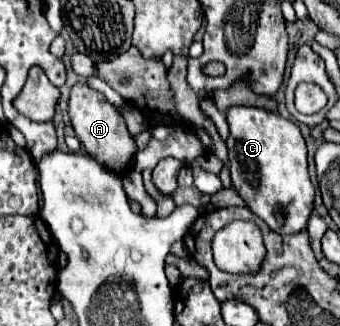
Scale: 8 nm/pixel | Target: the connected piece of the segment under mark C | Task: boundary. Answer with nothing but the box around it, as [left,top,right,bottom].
[226,106,314,234]

